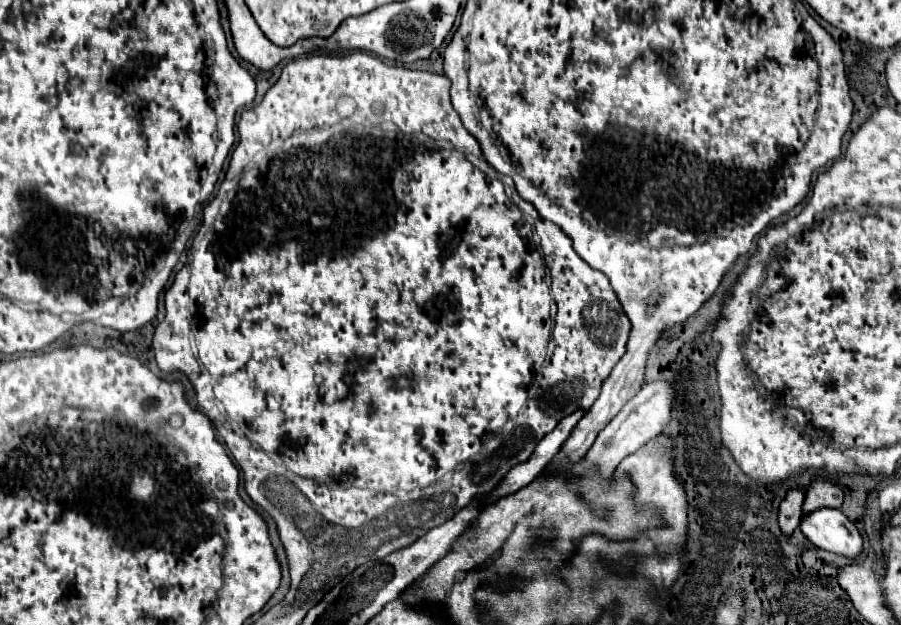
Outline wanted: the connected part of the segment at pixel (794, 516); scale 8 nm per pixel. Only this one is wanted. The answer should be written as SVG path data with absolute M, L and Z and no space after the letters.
M791 489L783 499L779 507L779 529L783 531L783 535L793 535L793 531L799 527L803 499L805 499L805 493L799 489Z

